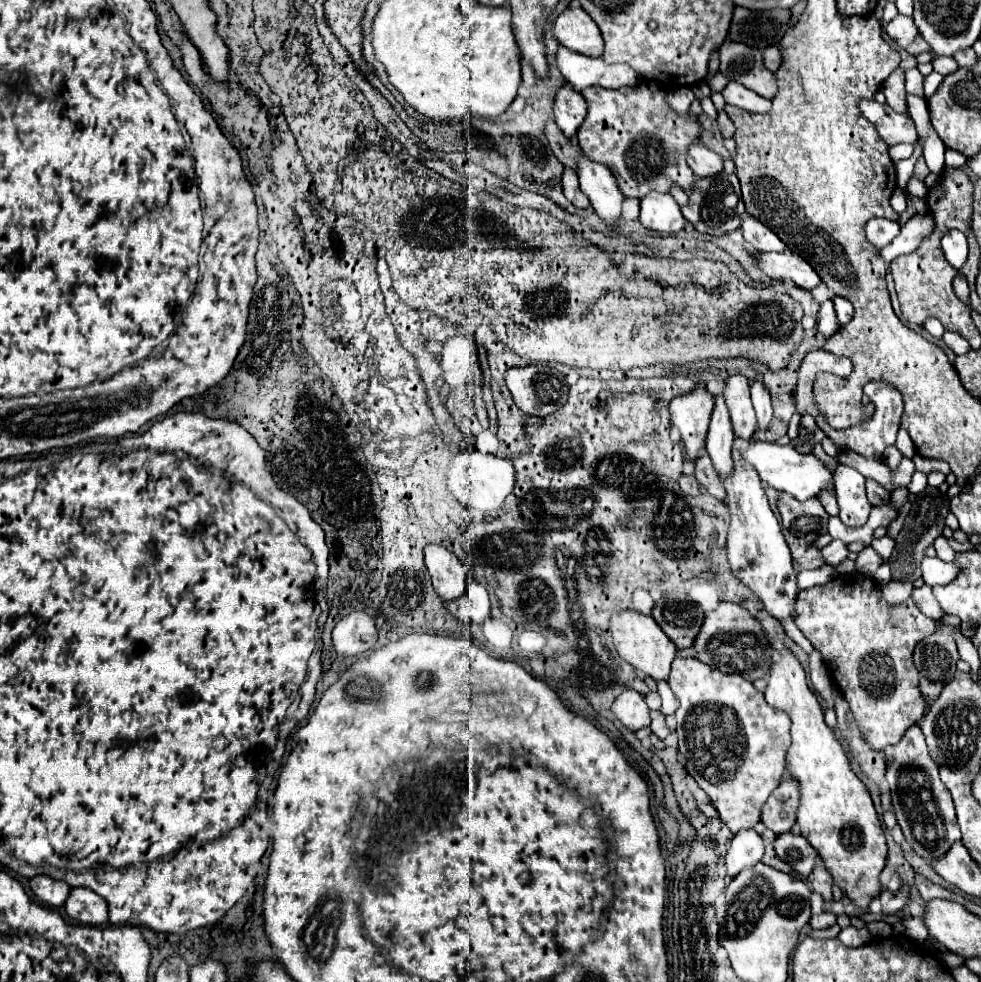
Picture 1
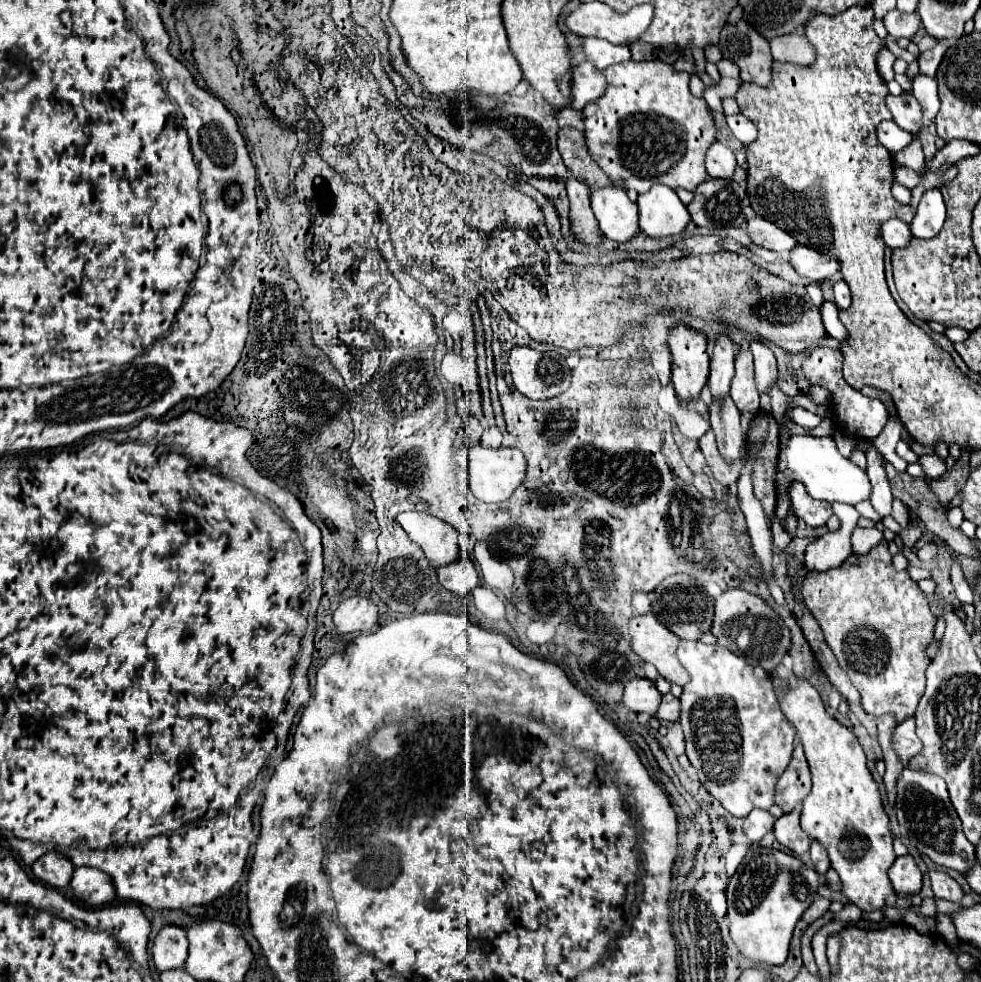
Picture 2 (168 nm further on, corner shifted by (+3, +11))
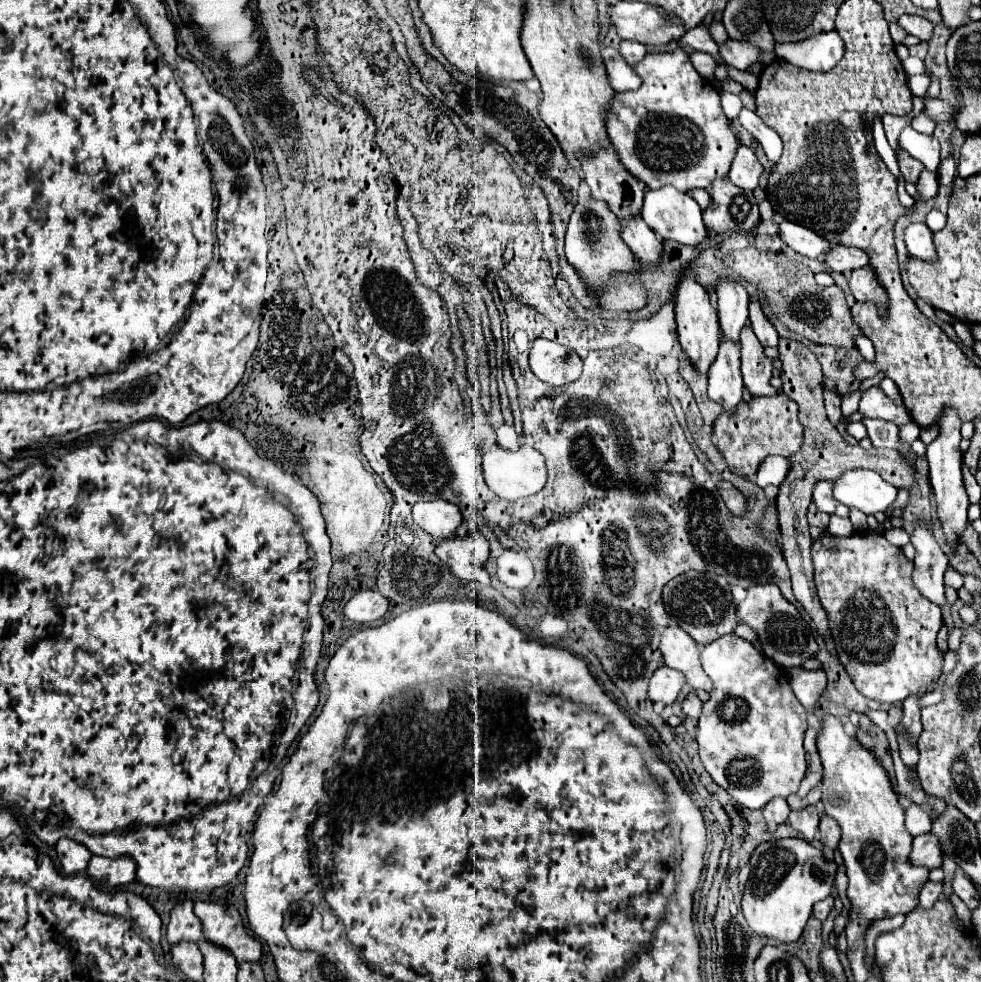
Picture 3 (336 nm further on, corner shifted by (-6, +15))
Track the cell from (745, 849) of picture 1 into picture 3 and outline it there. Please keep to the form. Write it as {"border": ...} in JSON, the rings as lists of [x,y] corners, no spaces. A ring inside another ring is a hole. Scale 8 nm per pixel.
{"border":[[[775,797],[773,801],[769,801],[765,807],[763,807],[763,817],[765,817],[765,823],[775,823],[775,825],[781,825],[787,821],[791,809],[787,805],[785,799],[781,797]]]}

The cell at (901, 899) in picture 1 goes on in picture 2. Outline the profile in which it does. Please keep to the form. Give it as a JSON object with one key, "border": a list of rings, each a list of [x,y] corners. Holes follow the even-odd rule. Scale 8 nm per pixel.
{"border":[[[910,853],[896,857],[892,867],[888,869],[888,875],[890,875],[890,881],[896,891],[918,893],[922,889],[922,871],[918,869],[918,865]]]}

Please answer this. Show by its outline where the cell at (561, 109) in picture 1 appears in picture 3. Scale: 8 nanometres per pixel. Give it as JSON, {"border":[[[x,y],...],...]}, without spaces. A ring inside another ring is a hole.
{"border":[[[601,49],[601,57],[607,69],[607,77],[609,77],[609,85],[615,91],[629,91],[629,89],[639,89],[641,79],[637,75],[633,75],[633,69],[621,61],[621,55],[617,53],[617,49]]]}

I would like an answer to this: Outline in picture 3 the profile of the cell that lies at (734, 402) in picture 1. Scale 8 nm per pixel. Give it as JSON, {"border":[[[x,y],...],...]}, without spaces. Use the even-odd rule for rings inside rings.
{"border":[[[751,327],[741,331],[741,373],[745,387],[753,397],[777,393],[769,383],[773,377],[773,361],[763,353],[763,347]]]}

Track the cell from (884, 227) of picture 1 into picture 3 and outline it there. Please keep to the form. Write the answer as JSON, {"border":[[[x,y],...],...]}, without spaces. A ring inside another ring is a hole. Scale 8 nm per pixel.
{"border":[[[911,223],[905,229],[905,243],[909,249],[909,255],[935,261],[935,249],[933,249],[933,233],[925,223]]]}

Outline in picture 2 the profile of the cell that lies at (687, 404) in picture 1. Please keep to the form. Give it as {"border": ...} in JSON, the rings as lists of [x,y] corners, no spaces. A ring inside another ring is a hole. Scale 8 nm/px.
{"border":[[[680,323],[668,331],[668,347],[672,353],[672,385],[680,399],[698,397],[708,381],[706,337]]]}

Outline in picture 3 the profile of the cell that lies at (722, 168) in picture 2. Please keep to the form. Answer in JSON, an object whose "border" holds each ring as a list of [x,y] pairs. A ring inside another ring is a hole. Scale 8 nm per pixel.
{"border":[[[739,145],[735,159],[731,163],[731,171],[729,171],[729,179],[741,187],[741,189],[749,189],[753,191],[759,185],[759,175],[761,175],[763,167],[757,161],[755,153],[747,147],[747,145]]]}

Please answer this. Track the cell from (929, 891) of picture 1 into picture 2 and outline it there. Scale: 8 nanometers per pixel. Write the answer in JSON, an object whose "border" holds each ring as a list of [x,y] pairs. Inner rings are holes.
{"border":[[[932,873],[932,889],[938,899],[960,903],[964,892],[960,885],[946,873]]]}

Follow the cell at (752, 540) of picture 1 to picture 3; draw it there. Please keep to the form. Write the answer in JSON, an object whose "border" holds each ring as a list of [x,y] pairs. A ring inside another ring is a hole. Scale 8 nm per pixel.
{"border":[[[721,337],[721,347],[709,371],[709,399],[719,403],[725,413],[735,413],[743,401],[743,381],[739,371],[739,347]]]}

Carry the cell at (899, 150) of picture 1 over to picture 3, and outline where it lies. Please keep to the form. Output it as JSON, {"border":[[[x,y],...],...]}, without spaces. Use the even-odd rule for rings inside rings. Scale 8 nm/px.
{"border":[[[905,125],[899,135],[899,145],[911,157],[919,159],[929,171],[937,171],[939,167],[939,141],[933,135],[917,133],[911,125]]]}

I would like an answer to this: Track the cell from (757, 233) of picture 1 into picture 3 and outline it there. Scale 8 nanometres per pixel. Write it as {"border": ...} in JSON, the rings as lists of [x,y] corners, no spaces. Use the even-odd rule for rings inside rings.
{"border":[[[781,221],[779,223],[779,237],[797,253],[811,257],[811,259],[819,259],[825,251],[831,249],[829,241],[825,241],[823,237],[817,237],[817,233],[813,233],[811,229],[805,229],[797,223],[791,221]]]}

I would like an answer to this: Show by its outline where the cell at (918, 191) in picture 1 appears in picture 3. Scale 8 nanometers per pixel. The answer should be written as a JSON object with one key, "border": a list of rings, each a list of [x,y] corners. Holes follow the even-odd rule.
{"border":[[[925,113],[913,117],[913,127],[919,131],[919,133],[925,133],[925,135],[933,135],[933,129],[935,129],[935,123],[929,121],[929,117],[925,117]]]}

